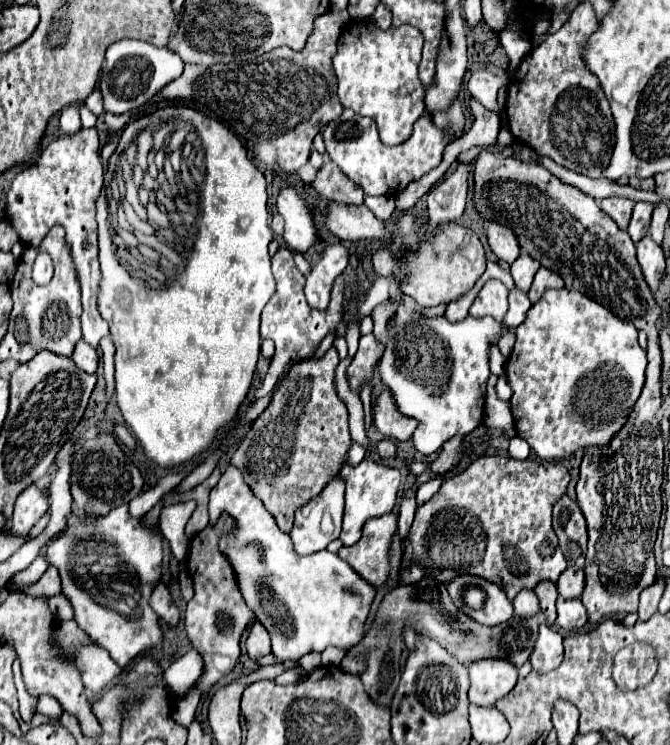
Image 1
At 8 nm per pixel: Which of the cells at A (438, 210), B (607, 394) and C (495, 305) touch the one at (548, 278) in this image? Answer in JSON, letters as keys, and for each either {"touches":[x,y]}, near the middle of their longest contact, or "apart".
{"A":"apart","B":{"touches":[545,292]},"C":"apart"}

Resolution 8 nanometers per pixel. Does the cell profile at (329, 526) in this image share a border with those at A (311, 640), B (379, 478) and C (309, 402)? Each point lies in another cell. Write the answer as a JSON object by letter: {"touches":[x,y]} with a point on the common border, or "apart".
{"A":{"touches":[297,552]},"B":{"touches":[344,504]},"C":{"touches":[309,501]}}

